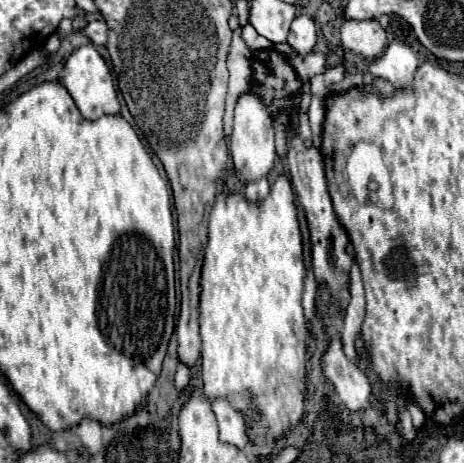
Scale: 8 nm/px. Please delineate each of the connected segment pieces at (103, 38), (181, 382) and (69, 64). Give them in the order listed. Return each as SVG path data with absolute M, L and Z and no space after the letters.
M100 19L100 21L90 21L88 27L82 31L86 37L90 37L90 41L94 45L106 45L108 43L108 27L106 23Z
M180 365L178 371L176 371L176 377L174 377L174 385L176 385L176 389L182 391L182 389L188 385L188 381L190 381L190 367Z
M84 45L68 57L60 83L68 89L68 93L72 95L72 99L84 119L98 119L102 115L118 115L120 113L120 103L116 97L112 73L94 45Z

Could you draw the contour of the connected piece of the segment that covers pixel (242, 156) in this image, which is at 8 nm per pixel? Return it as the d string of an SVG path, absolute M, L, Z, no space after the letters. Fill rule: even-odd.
M252 87L248 91L244 91L236 101L234 131L230 135L230 155L234 161L236 177L242 183L250 183L250 181L256 181L260 177L266 177L274 165L274 159L276 159L272 117L268 113L264 101L260 101L260 95Z

